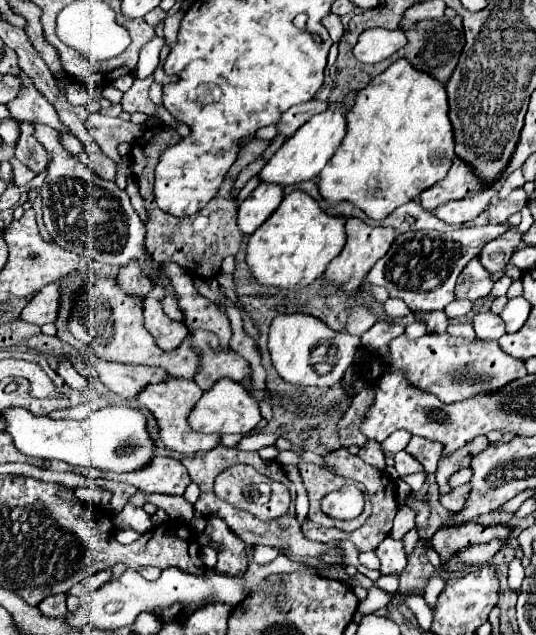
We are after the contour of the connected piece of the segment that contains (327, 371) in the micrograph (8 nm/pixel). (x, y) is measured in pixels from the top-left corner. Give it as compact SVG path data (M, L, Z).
M278 314L268 332L268 350L278 374L290 382L300 386L318 386L326 388L342 380L344 370L354 360L354 350L360 346L360 338L348 332L332 330L320 318L312 314Z

